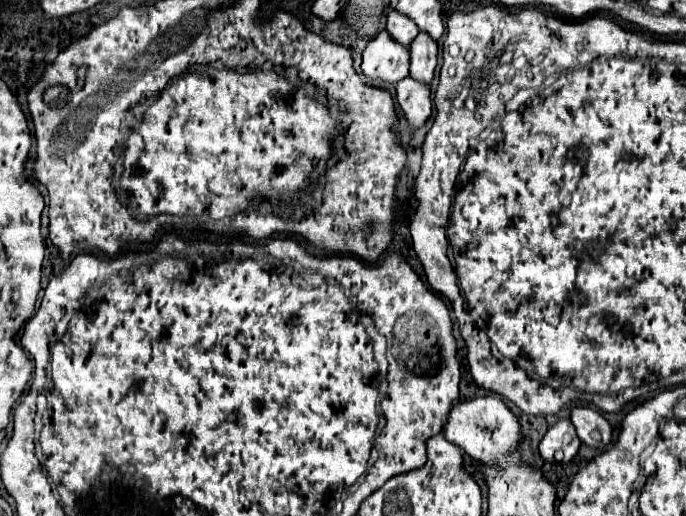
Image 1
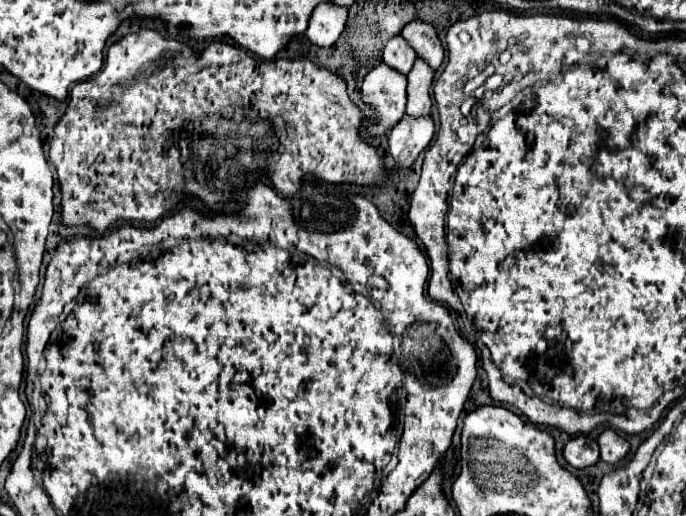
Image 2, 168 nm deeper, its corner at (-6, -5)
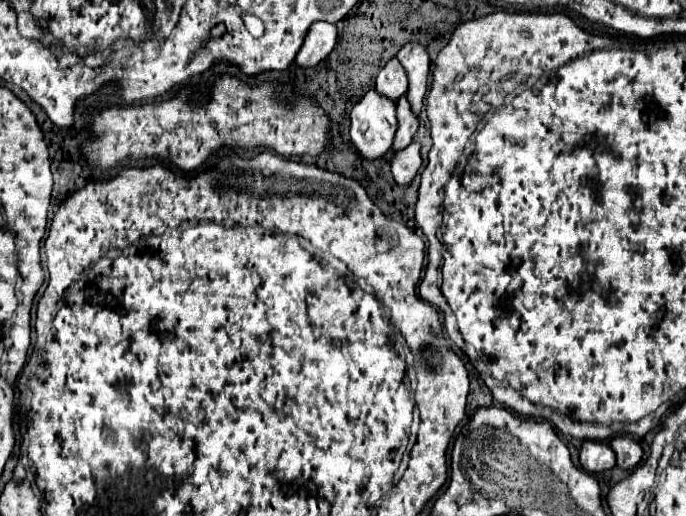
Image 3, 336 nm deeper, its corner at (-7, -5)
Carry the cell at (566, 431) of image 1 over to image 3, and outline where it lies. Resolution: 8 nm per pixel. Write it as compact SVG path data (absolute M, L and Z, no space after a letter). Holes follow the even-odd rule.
M584 442L580 448L580 464L588 472L602 472L610 470L616 464L616 456L612 448L604 442Z

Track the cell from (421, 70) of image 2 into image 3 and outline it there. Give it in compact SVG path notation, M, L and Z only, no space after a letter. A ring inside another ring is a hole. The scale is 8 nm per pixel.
M404 94L398 100L398 132L396 132L396 138L394 138L392 152L406 148L412 142L418 126L420 126L418 114L412 112L412 106L408 104L408 94Z

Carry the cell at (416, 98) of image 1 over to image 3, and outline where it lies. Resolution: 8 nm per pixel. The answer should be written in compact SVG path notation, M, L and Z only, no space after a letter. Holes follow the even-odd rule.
M412 142L408 144L408 148L402 148L400 152L392 154L392 176L400 186L408 186L420 166L420 142Z

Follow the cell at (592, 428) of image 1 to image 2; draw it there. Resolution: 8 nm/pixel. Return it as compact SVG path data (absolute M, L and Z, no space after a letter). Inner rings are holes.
M611 428L601 432L597 442L599 442L599 448L601 448L601 460L605 460L609 464L621 462L629 454L629 450L631 450L629 442L619 432L615 432Z

